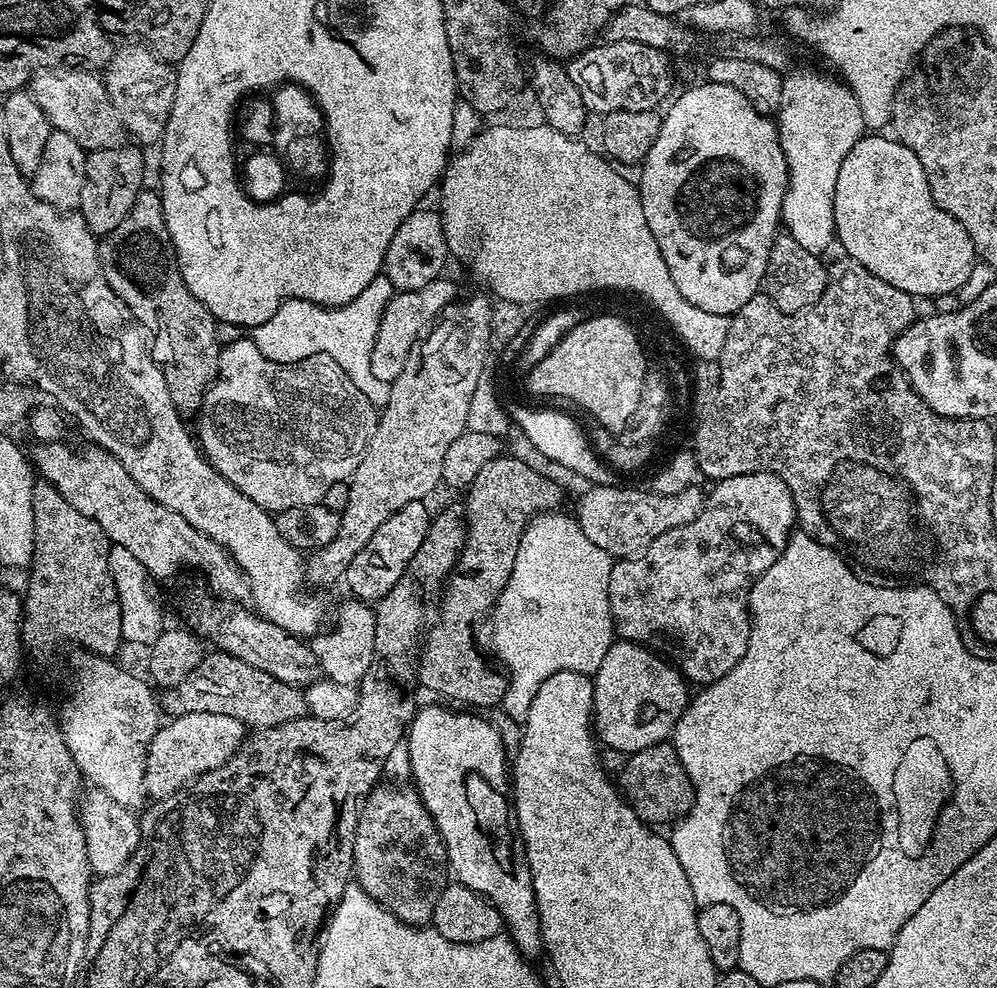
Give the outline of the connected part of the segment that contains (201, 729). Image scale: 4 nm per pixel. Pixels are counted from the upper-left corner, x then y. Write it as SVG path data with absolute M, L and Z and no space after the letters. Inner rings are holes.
M182 714L161 723L145 758L145 790L153 801L187 788L197 777L222 766L246 739L246 725L230 714Z

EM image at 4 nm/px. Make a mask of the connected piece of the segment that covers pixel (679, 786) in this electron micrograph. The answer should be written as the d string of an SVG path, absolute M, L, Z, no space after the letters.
M668 742L631 753L625 768L619 772L618 787L628 805L635 810L637 818L649 826L671 825L688 815L696 799L696 789L686 774L686 766L682 766L676 749Z

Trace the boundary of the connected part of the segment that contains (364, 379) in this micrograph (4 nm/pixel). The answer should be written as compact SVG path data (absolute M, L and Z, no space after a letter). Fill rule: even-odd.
M379 275L354 298L354 302L343 304L340 308L324 308L309 300L286 300L254 329L250 338L267 360L279 364L293 364L299 360L310 358L314 354L330 354L351 376L354 386L366 394L366 398L377 410L382 410L386 402L390 402L391 384L382 382L382 378L374 378L374 370L370 370L370 354L374 348L374 338L378 334L378 326L382 322L382 314L391 302L394 289L390 278Z

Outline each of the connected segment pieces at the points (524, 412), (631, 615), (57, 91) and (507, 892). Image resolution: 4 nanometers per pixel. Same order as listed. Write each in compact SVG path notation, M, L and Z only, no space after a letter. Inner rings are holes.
M526 406L509 409L511 421L524 432L529 442L550 461L578 474L591 485L617 485L619 479L615 469L600 458L591 445L591 439L581 426L570 416L554 410L538 410Z
M772 472L738 474L734 478L715 481L711 487L712 492L710 488L704 501L704 509L698 514L698 518L694 518L694 522L690 522L686 526L678 526L674 530L666 530L666 534L658 534L658 538L654 538L654 542L650 542L650 546L646 546L643 552L635 556L617 559L610 570L610 586L608 587L615 635L621 640L629 640L631 644L651 648L653 652L675 664L685 680L696 686L713 684L718 678L730 674L730 670L734 670L734 666L738 666L742 654L746 654L746 646L750 642L752 633L752 617L748 615L748 595L757 578L766 570L770 570L770 566L774 566L774 562L788 544L788 537L792 535L798 524L794 498L790 494L790 490L786 486L786 482L782 482L782 478L775 476Z
M58 68L36 73L30 81L31 96L42 108L42 113L49 120L51 127L62 134L70 134L86 150L93 148L119 148L126 133L114 106L110 102L110 94L106 94L103 79L99 75L79 68Z
M439 703L421 707L408 725L406 741L409 748L409 769L411 783L422 798L426 810L434 818L444 840L446 864L459 883L479 896L489 900L504 919L507 935L516 943L518 951L525 958L544 952L544 939L540 919L536 913L536 895L524 853L524 842L514 819L514 804L510 799L510 752L504 747L500 731L492 720L483 720L483 715L471 716L471 711L451 712L440 708Z

